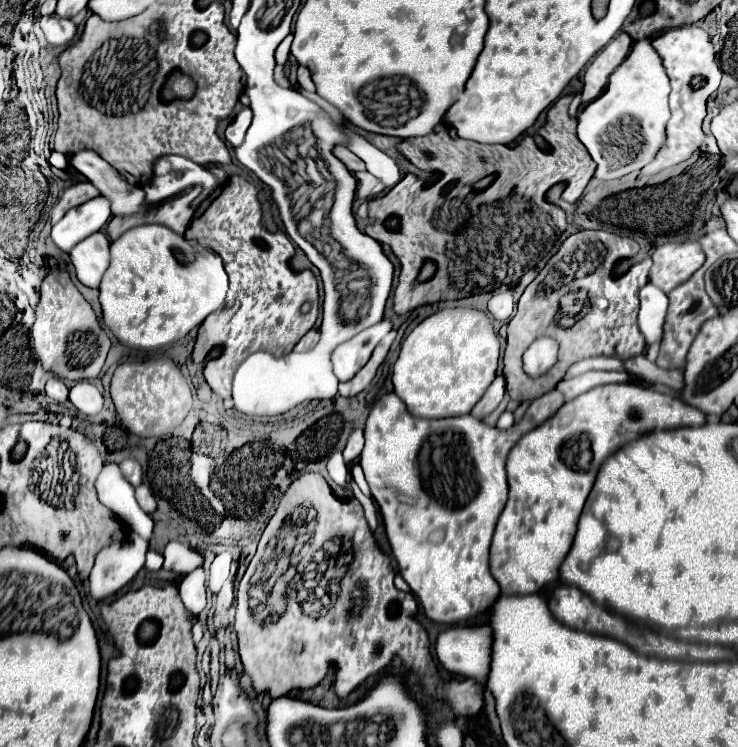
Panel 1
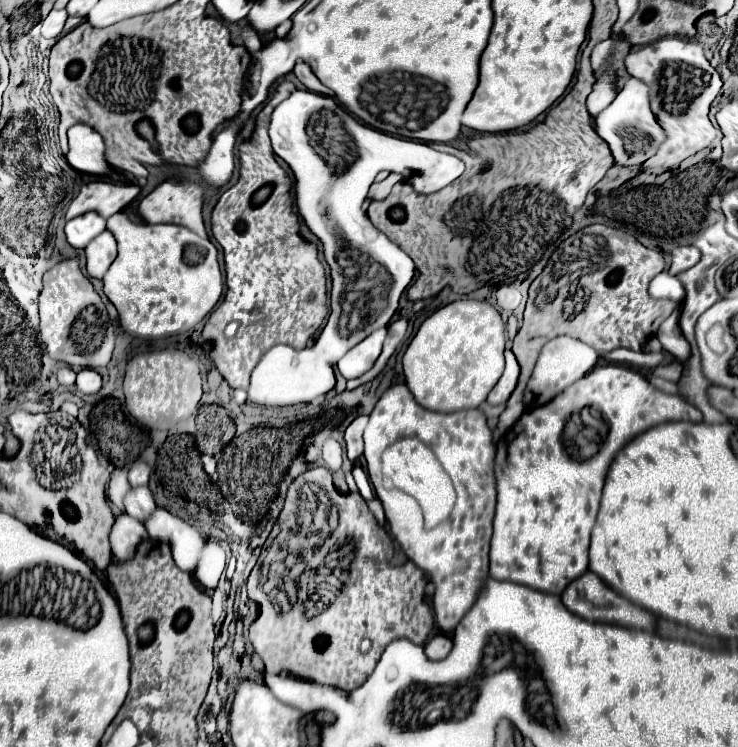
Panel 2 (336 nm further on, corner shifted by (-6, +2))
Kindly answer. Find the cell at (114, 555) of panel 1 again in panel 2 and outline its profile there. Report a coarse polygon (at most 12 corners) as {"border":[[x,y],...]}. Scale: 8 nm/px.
{"border":[[120,514],[110,532],[114,560],[134,558],[146,526]]}

